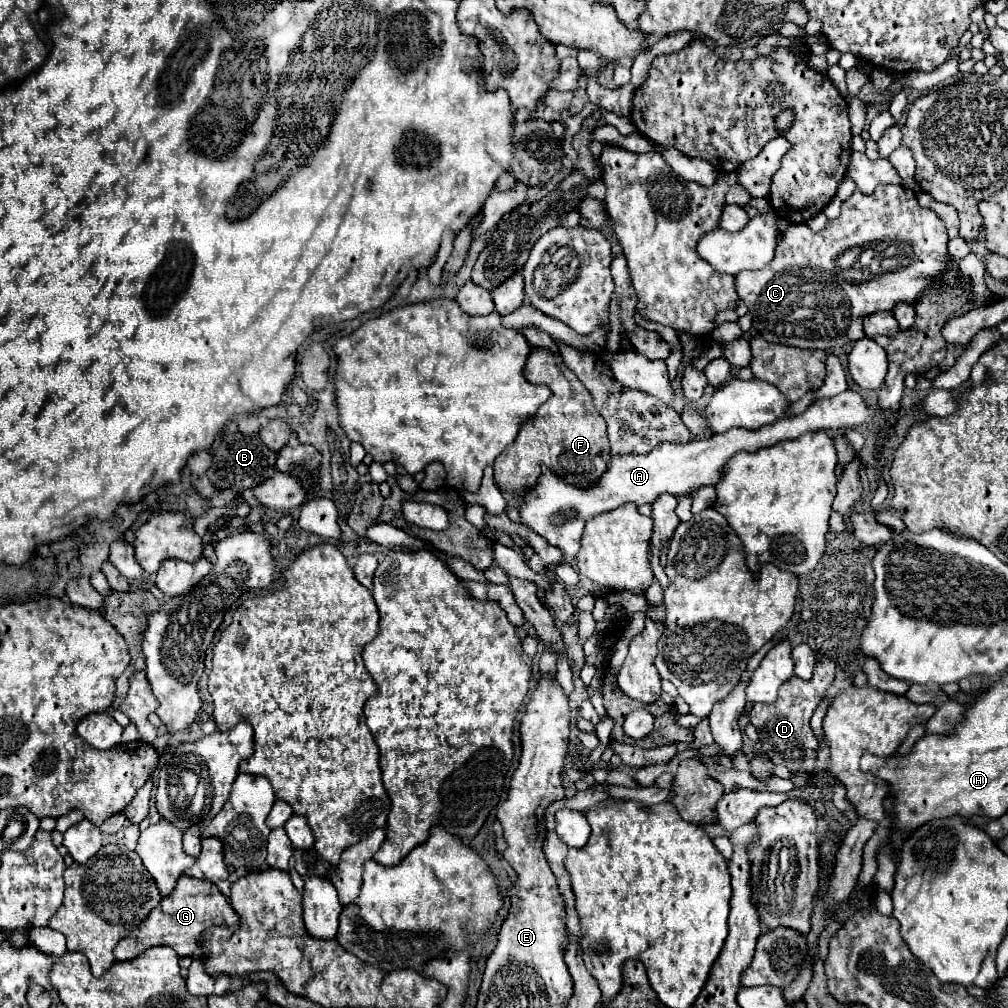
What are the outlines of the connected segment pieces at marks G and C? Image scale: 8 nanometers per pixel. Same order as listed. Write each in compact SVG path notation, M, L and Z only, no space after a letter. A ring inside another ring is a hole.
M181 876L169 896L161 900L153 912L115 946L117 960L129 960L153 946L171 946L177 956L197 956L197 936L209 926L233 926L237 924L237 912L233 912L229 900L219 892L215 884L205 884L205 880L193 880L193 876Z
M883 184L881 188L877 188L873 194L861 194L861 192L853 192L849 196L849 200L843 202L841 206L841 214L835 220L827 220L825 228L821 232L813 232L807 224L789 224L785 232L779 234L777 240L777 250L775 250L775 258L761 270L745 270L739 272L735 276L735 290L739 294L739 298L749 306L749 310L755 314L755 332L761 334L763 338L767 338L769 342L781 342L785 346L797 346L797 348L821 348L821 350L831 350L831 348L839 348L845 344L851 344L855 340L861 340L865 336L863 332L863 318L879 312L879 310L893 310L897 304L905 302L905 304L917 304L921 300L921 296L925 294L925 290L929 290L933 286L933 282L939 282L939 276L943 276L947 270L951 270L951 256L947 250L949 238L945 232L945 224L943 220L927 208L921 208L917 204L917 198L911 190L903 188L903 186L895 186L895 184ZM797 290L807 290L807 294L803 298L797 300Z

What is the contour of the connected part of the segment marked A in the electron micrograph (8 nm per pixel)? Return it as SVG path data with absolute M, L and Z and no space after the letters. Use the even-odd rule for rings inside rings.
M845 390L843 394L831 398L831 400L817 400L813 402L803 414L795 418L781 418L775 424L769 424L759 430L745 430L745 428L731 428L729 432L723 432L721 436L711 436L703 440L691 440L689 444L671 444L661 442L655 446L647 456L611 456L605 474L599 478L599 482L587 490L581 490L573 484L567 484L561 476L551 472L549 468L541 470L541 476L529 492L523 494L519 516L521 524L531 528L535 534L545 538L551 546L559 548L569 564L573 564L573 558L579 552L581 532L589 518L615 510L623 504L651 504L659 494L669 492L673 496L689 494L693 488L699 486L713 486L713 480L717 480L717 472L725 466L725 460L729 460L733 454L747 450L757 452L761 448L773 446L783 440L795 440L797 436L805 432L817 432L817 430L837 430L837 428L853 428L863 422L867 422L871 416L871 410L863 402L863 398L853 392Z

